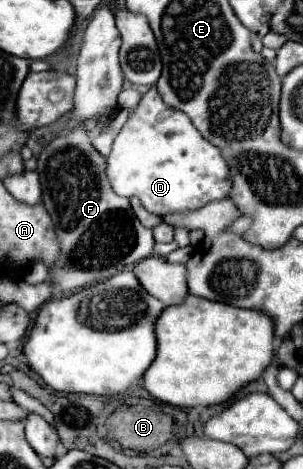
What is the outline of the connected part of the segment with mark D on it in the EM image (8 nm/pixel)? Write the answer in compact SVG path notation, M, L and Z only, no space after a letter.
M152 86L122 126L106 158L106 176L112 190L124 198L140 198L144 208L164 216L196 210L230 196L232 178L220 150L200 136L184 112L168 108Z

